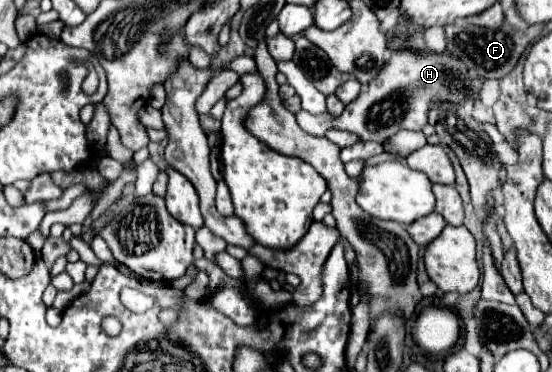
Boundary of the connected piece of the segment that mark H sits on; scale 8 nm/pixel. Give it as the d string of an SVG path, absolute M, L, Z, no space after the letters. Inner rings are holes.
M394 50L378 78L374 78L374 82L370 82L364 92L354 102L350 102L338 118L332 118L330 114L314 116L306 110L300 110L296 112L296 120L302 130L314 136L324 136L328 128L340 128L356 134L360 140L374 140L384 144L400 130L420 132L428 124L426 114L436 100L464 106L466 102L478 100L480 88L482 80L470 74L470 70L466 70L466 66L452 54L418 54L416 50Z

